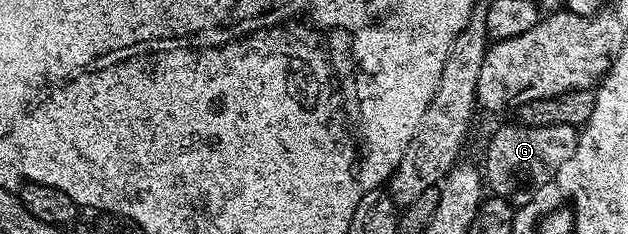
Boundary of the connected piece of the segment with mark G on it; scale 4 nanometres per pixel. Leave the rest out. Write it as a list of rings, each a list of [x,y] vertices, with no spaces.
[[[503,125],[492,135],[487,145],[486,188],[494,196],[506,197],[512,203],[526,202],[527,193],[535,193],[554,182],[557,171],[565,167],[567,160],[573,159],[578,142],[579,133],[573,125]]]

